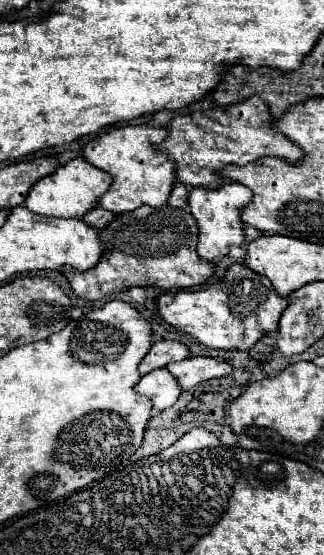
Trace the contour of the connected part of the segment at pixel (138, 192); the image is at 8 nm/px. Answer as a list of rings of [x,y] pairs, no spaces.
[[[142,123],[142,125],[116,127],[96,137],[84,147],[84,159],[90,161],[94,167],[110,173],[114,179],[110,189],[100,197],[100,205],[104,209],[120,215],[120,213],[130,213],[140,205],[162,207],[168,201],[170,191],[176,183],[176,163],[170,155],[154,149],[166,137],[168,137],[166,127]]]

